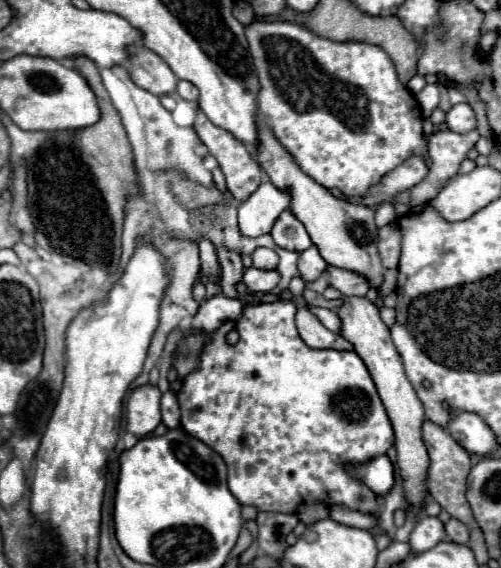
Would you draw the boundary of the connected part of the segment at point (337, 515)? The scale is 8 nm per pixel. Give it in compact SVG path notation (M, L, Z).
M333 505L331 507L331 519L349 527L359 527L359 529L371 529L375 527L375 517L371 513L361 513L361 511L353 511L347 509L343 505Z

